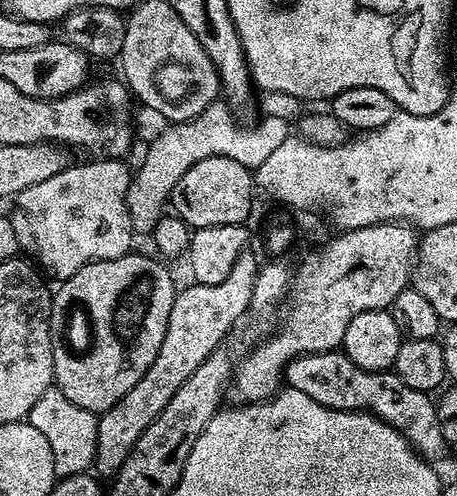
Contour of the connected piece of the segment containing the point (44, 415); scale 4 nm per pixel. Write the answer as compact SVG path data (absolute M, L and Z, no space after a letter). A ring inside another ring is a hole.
M57 387L43 392L29 415L29 421L47 438L54 458L56 477L65 479L86 473L94 465L98 444L98 417L96 413L75 405Z

